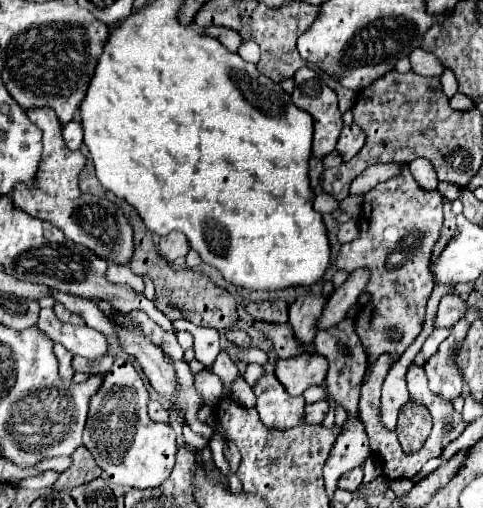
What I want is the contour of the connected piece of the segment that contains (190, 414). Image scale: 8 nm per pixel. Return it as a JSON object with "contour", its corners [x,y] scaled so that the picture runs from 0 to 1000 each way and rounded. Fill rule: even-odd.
{"contour":[[[337,693],[342,709],[354,713],[362,724],[366,736],[366,766],[369,766],[369,789],[383,799],[383,821],[389,837],[398,848],[406,854],[437,860],[441,846],[433,839],[418,833],[408,819],[408,811],[422,797],[445,803],[445,795],[427,793],[422,785],[408,774],[400,760],[400,740],[391,728],[391,720],[379,709],[358,709],[348,697]]]}

